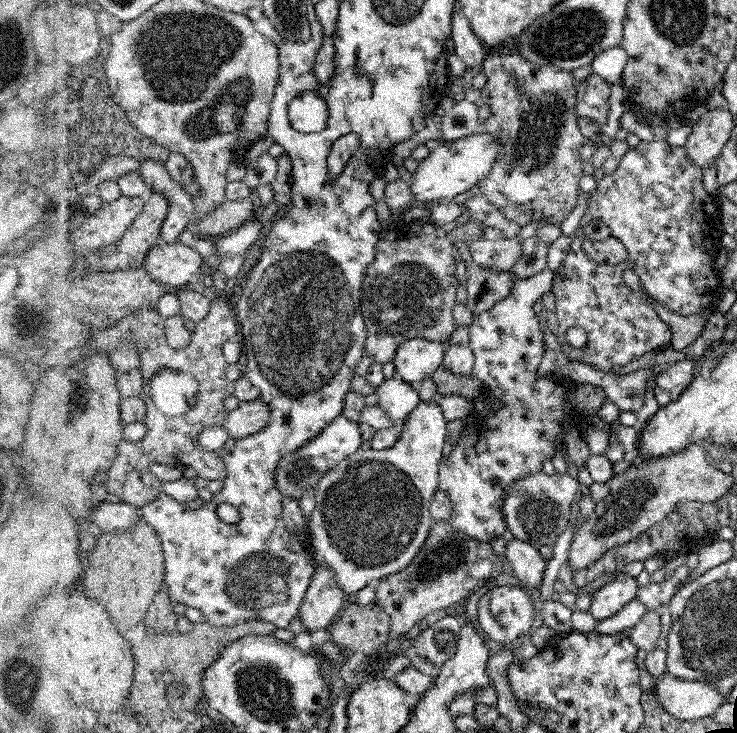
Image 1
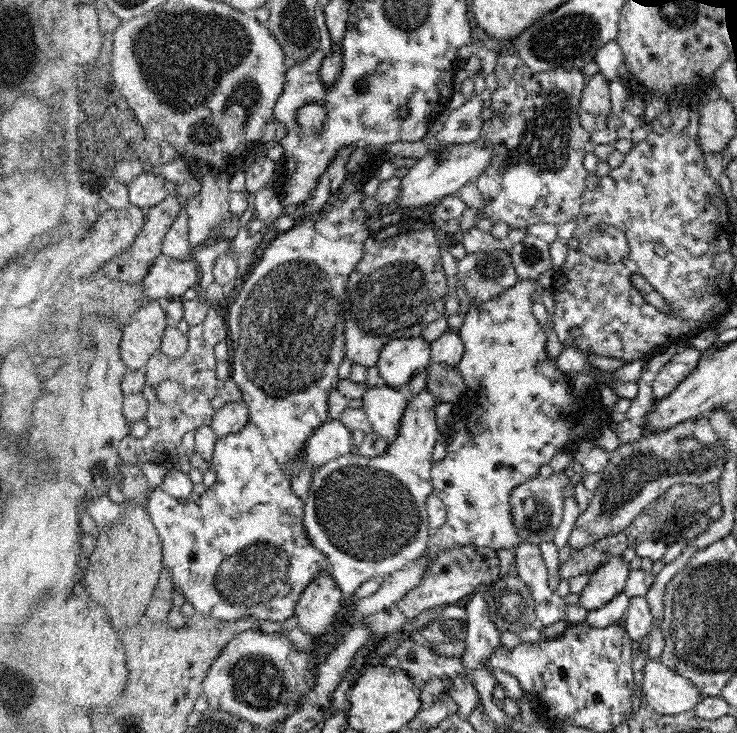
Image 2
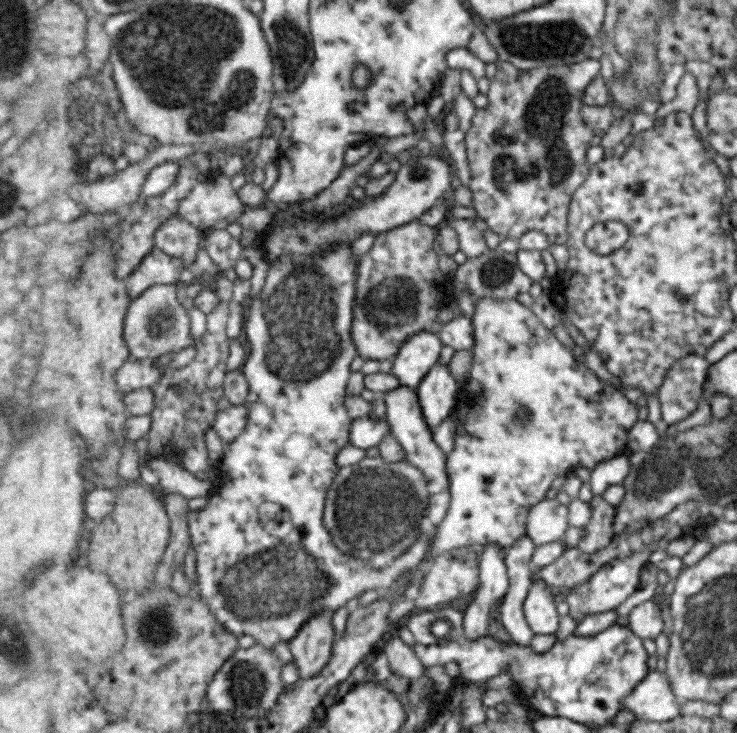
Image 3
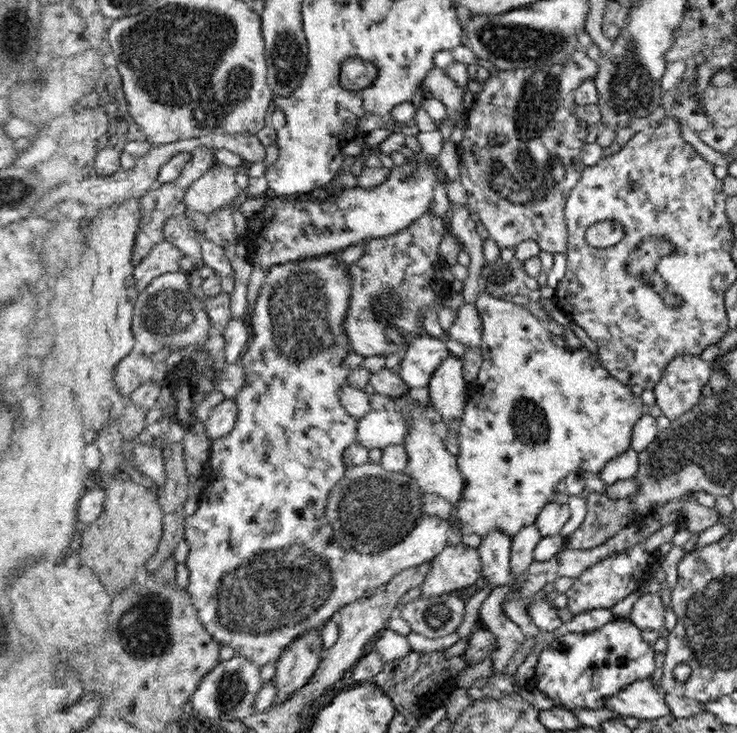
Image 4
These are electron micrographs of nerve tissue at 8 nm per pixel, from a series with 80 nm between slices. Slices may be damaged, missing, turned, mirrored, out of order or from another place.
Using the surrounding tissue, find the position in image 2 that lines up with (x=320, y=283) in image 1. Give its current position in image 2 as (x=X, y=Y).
(x=305, y=289)

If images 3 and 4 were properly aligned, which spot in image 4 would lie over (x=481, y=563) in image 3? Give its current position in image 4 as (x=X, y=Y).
(x=483, y=559)

